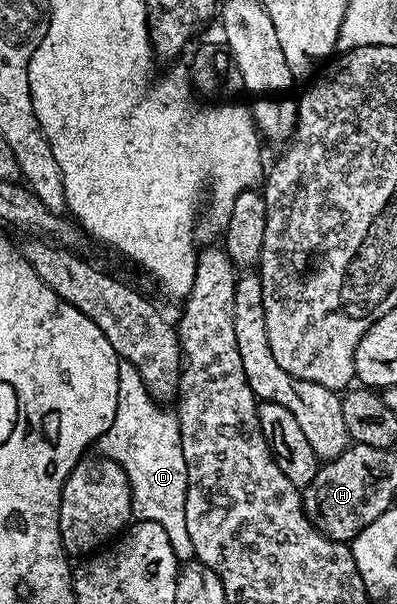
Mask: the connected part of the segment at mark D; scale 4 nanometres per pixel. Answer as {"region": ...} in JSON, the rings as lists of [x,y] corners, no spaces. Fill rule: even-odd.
{"region":[[[121,361],[118,368],[118,408],[114,424],[98,443],[103,457],[117,462],[126,472],[132,489],[132,513],[141,522],[162,524],[170,536],[177,563],[193,561],[194,544],[190,544],[190,531],[186,528],[186,460],[182,456],[180,420],[175,413],[163,410],[153,398],[134,364]]]}

